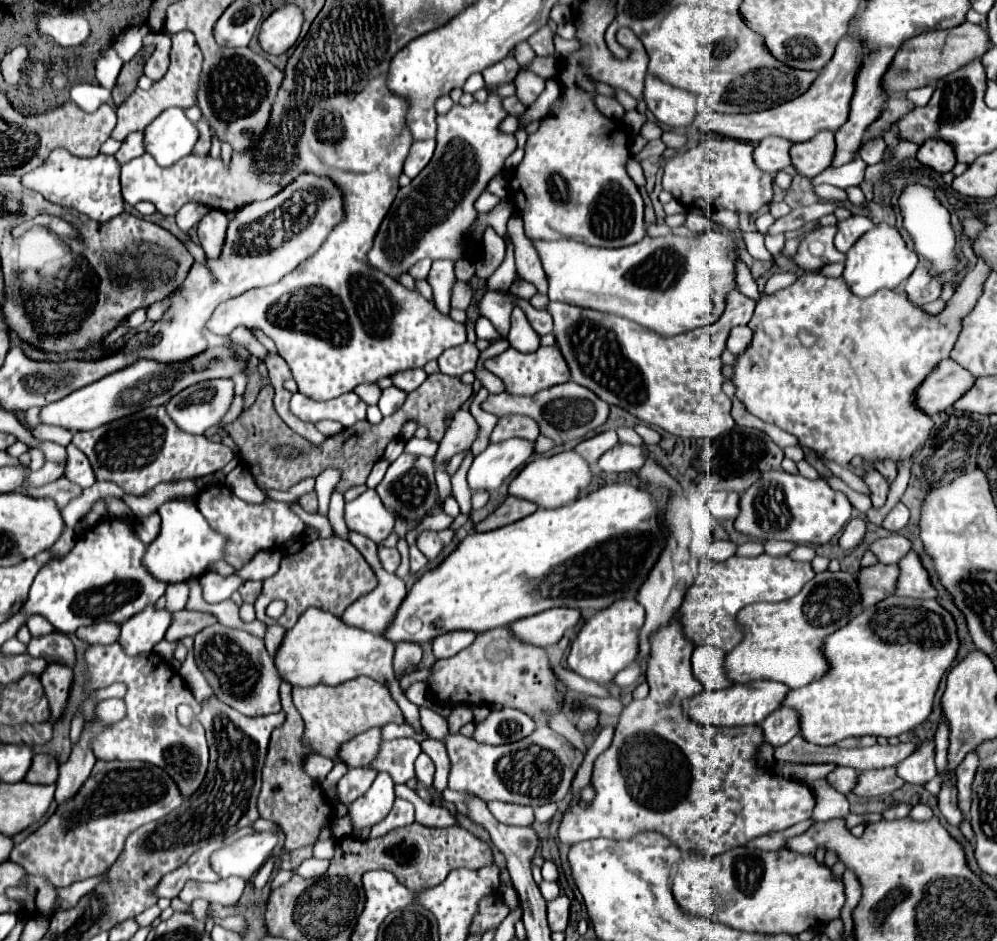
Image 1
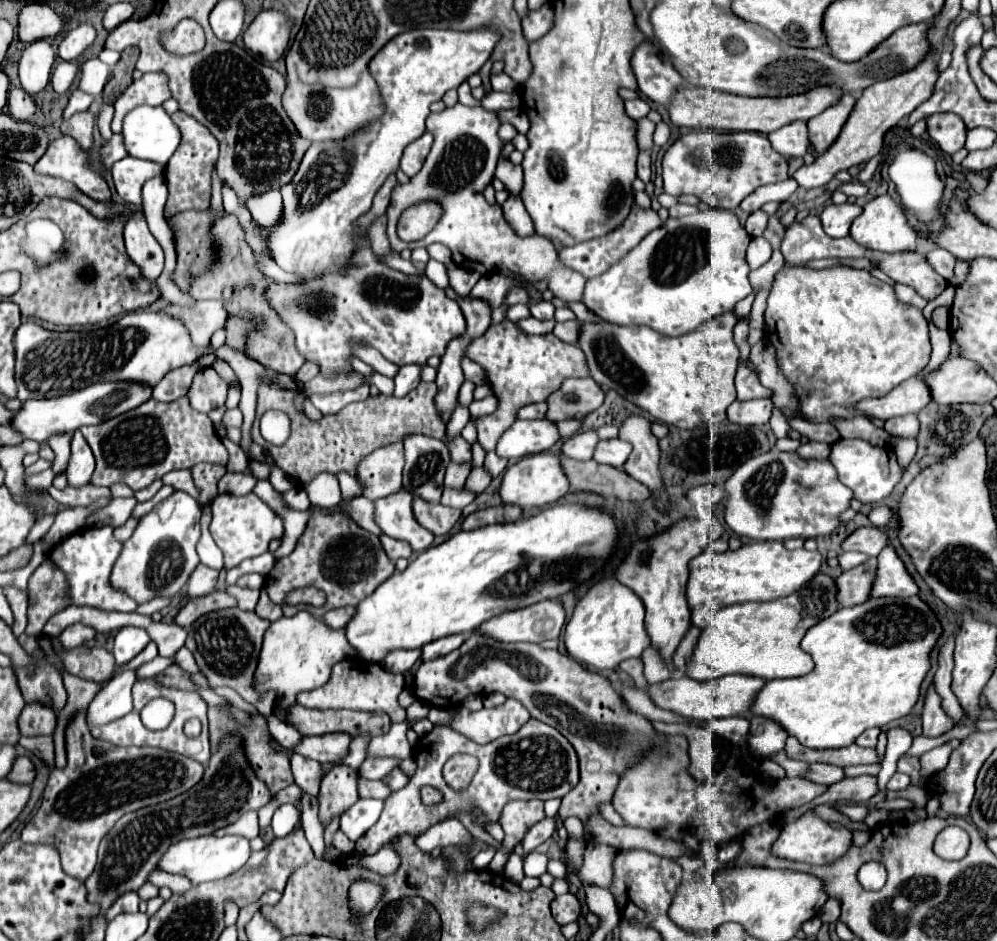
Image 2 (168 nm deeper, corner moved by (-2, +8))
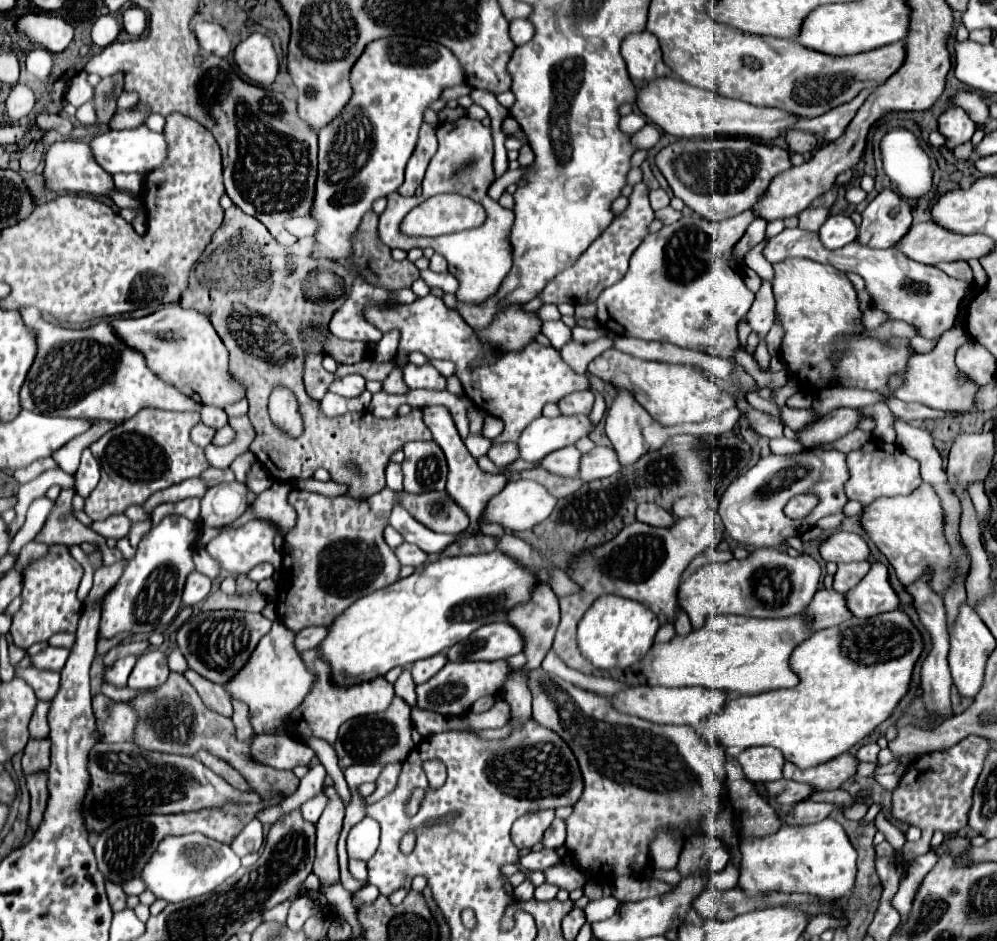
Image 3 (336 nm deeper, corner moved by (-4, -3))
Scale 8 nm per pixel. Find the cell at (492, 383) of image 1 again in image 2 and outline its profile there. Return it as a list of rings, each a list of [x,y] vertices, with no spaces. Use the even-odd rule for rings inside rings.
[[[465,359],[465,361],[463,361],[463,371],[465,371],[465,377],[467,377],[469,381],[473,381],[475,385],[489,383],[489,381],[487,381],[487,371],[485,371],[479,363],[475,363],[475,361],[471,361],[471,359]]]

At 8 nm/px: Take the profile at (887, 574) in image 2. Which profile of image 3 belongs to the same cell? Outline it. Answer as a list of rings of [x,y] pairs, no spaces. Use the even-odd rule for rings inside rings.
[[[875,562],[867,576],[855,588],[845,592],[845,602],[855,618],[869,618],[895,610],[899,606],[899,598],[889,584],[887,566]]]

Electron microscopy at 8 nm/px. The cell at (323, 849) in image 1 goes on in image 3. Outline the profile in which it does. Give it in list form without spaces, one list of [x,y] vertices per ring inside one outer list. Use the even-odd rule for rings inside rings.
[[[349,860],[349,872],[357,880],[367,880],[367,864],[361,860]]]

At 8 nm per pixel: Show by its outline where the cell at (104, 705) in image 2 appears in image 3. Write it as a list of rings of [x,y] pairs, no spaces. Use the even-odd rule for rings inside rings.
[[[149,650],[147,654],[141,654],[131,676],[129,676],[129,688],[133,690],[147,690],[155,688],[157,684],[163,684],[169,676],[167,666],[167,654],[161,650]]]

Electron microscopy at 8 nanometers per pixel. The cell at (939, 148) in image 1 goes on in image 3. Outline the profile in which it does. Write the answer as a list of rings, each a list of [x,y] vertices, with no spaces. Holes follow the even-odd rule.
[[[961,106],[947,108],[939,116],[939,132],[947,138],[947,146],[953,148],[955,144],[969,142],[975,132],[975,122],[967,116],[967,112]]]

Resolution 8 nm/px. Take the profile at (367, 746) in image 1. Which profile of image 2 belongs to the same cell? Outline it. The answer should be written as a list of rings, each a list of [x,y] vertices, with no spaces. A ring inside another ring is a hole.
[[[329,733],[319,737],[303,737],[295,753],[315,759],[319,763],[337,763],[349,755],[353,737],[349,733]]]

